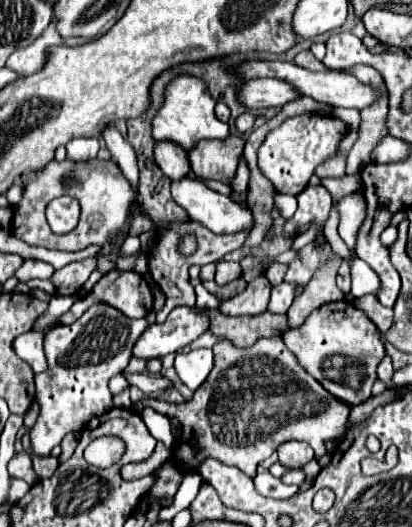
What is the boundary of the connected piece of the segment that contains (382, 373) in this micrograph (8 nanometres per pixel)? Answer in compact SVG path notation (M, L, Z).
M385 357L385 359L381 361L381 367L377 369L377 373L379 373L379 379L381 379L385 385L391 383L393 373L395 373L395 369L393 369L393 365L391 365L391 357Z

